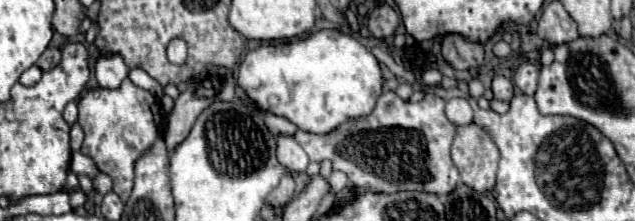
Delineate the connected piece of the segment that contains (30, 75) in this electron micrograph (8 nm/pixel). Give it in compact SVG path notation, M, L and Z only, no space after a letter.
M33 65L33 67L29 67L23 75L21 75L21 83L23 85L33 85L33 83L37 83L39 79L41 79L41 75L43 75L43 71L37 67L37 65Z

